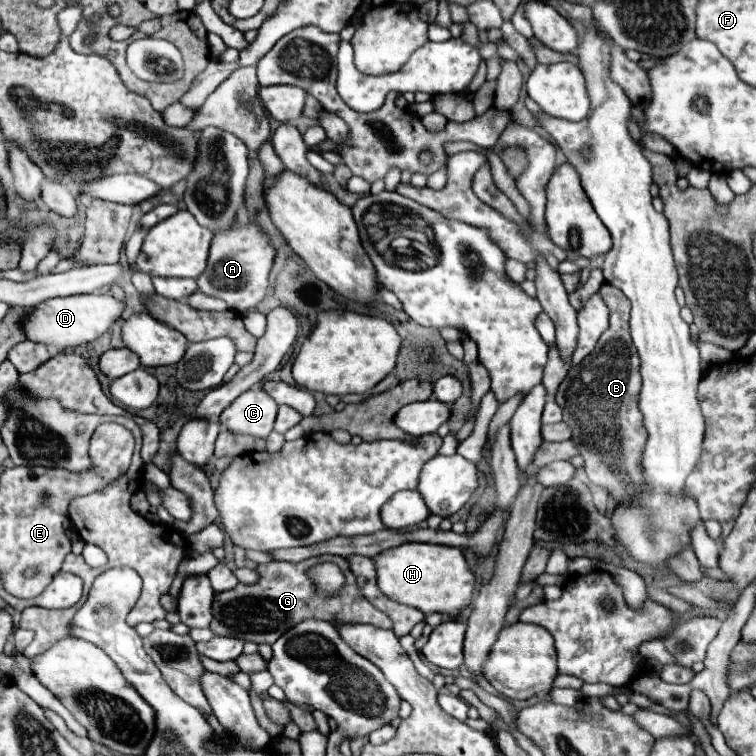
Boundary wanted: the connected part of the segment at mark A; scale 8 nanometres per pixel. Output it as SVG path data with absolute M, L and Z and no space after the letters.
M232 226L226 232L218 232L210 246L208 266L196 278L198 290L206 296L214 296L226 302L226 306L238 314L248 312L250 308L258 306L262 298L268 294L268 274L274 262L274 246L266 238L266 234L254 226Z

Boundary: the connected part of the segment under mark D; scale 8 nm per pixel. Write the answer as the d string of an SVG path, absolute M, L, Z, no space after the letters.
M78 294L68 298L50 298L38 304L26 318L26 338L44 342L52 350L66 350L102 336L124 312L126 304L118 302L112 294Z

